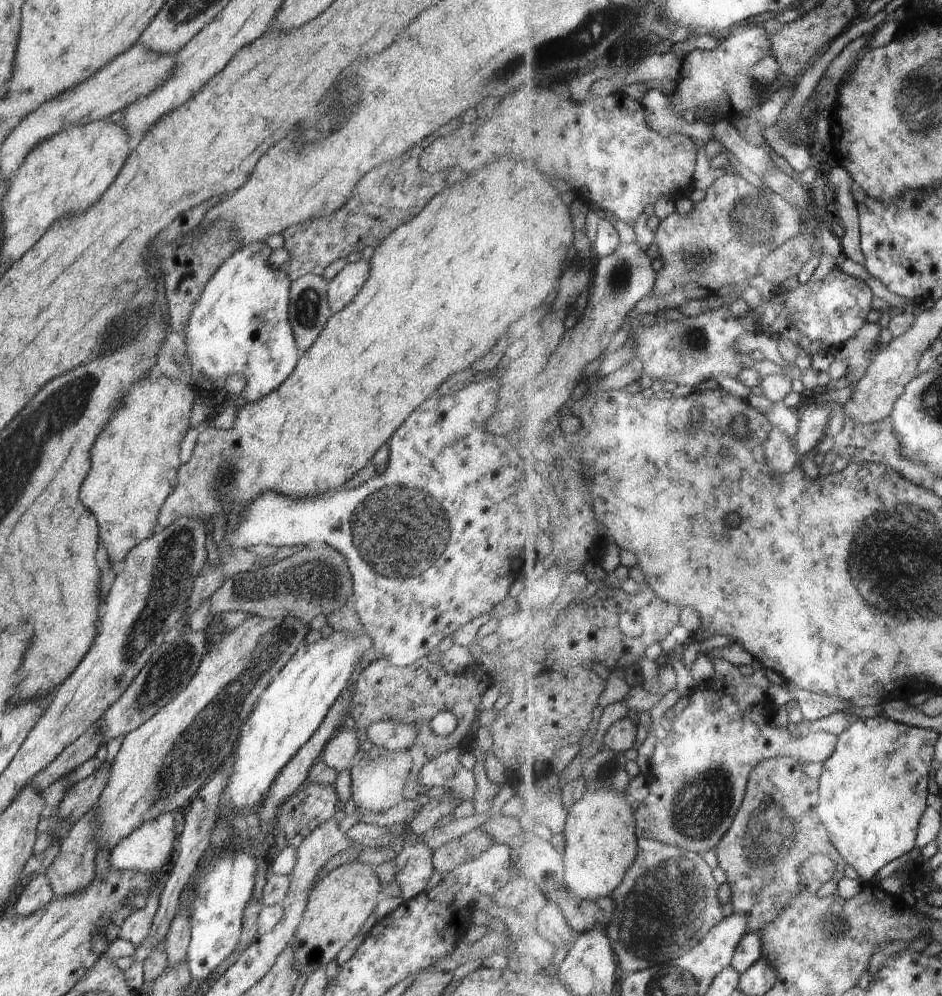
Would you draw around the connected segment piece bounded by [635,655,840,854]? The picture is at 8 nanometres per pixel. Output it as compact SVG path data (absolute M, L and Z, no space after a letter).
M708 656L715 667L715 676L701 682L691 691L688 706L673 721L673 727L666 738L655 748L647 770L650 794L636 807L636 836L654 838L660 842L682 847L684 850L705 853L716 850L729 833L736 820L736 814L746 800L749 782L754 768L766 759L777 756L794 756L799 760L823 762L830 760L839 744L839 736L826 731L810 732L802 737L793 736L788 728L773 725L776 704L768 697L768 672L756 670L751 676L744 676L736 664Z

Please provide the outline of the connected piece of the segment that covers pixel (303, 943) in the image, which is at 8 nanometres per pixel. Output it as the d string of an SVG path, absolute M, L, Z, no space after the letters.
M356 859L332 870L317 881L308 897L306 910L293 940L294 968L304 976L310 976L318 968L326 967L330 960L362 929L368 916L375 912L380 897L380 884L376 865L364 864Z

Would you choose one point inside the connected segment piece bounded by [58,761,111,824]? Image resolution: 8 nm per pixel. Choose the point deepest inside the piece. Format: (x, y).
(84, 794)

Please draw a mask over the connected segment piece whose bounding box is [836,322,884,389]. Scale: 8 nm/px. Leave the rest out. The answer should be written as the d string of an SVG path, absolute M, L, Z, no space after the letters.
M866 322L864 328L854 338L850 338L836 355L842 362L848 362L846 380L851 388L855 389L866 378L872 360L876 358L878 351L884 348L879 342L882 329L884 328L879 322Z

